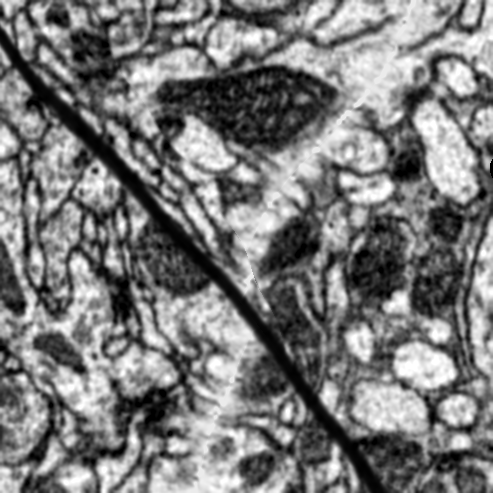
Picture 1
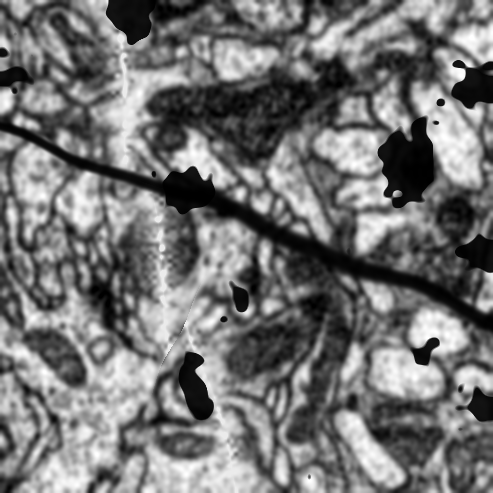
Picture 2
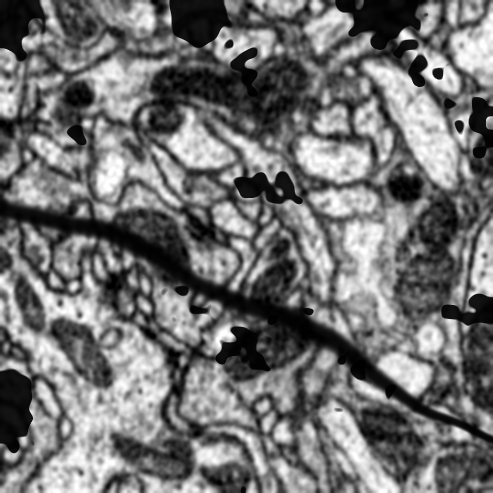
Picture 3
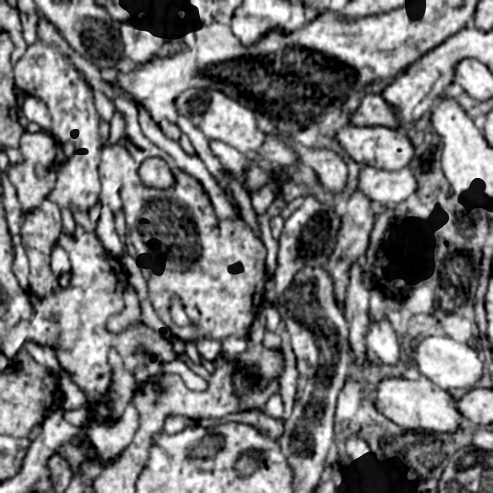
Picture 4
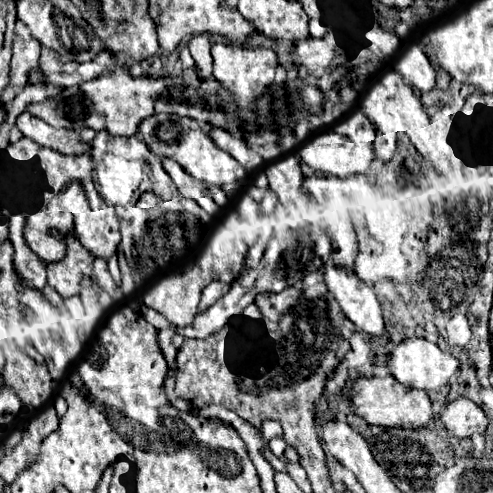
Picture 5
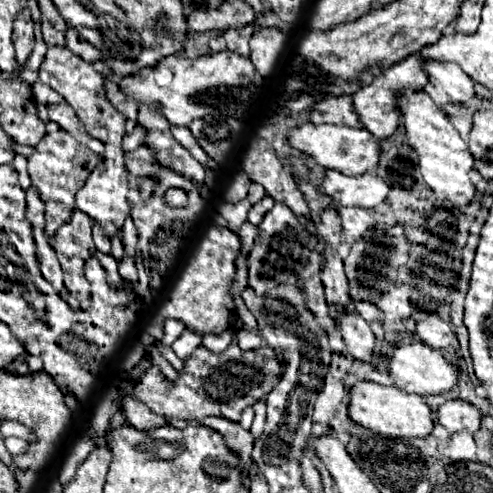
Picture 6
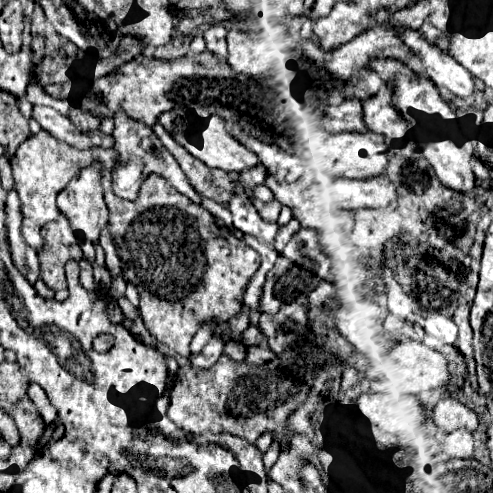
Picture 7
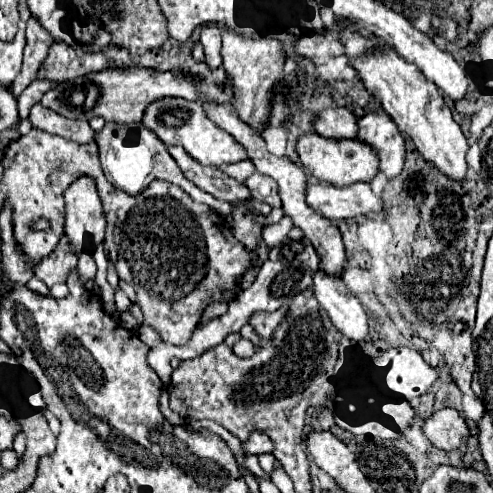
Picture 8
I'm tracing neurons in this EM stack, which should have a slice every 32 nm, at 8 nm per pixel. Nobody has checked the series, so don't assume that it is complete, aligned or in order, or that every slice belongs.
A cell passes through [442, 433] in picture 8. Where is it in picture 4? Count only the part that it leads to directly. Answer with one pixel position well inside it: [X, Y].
[480, 406]

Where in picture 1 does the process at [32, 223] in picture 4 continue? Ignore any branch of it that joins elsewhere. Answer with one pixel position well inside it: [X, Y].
[63, 232]

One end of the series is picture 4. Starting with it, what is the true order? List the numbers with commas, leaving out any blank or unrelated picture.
4, 1, 6, 2, 7, 3, 5, 8

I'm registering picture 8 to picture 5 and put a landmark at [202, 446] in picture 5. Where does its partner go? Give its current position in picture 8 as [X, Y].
[193, 460]

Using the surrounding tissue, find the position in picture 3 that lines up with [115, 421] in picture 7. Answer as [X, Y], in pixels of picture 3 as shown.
[123, 419]

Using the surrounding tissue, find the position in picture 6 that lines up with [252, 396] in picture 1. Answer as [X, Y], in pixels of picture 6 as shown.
[216, 398]

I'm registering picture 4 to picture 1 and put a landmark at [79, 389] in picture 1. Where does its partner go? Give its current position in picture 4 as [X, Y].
[79, 364]

